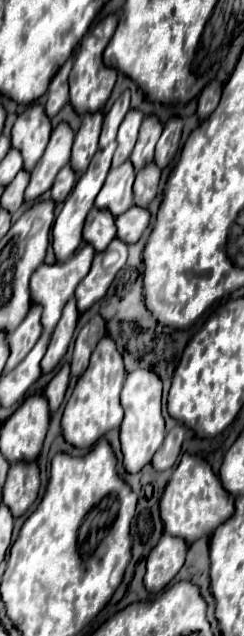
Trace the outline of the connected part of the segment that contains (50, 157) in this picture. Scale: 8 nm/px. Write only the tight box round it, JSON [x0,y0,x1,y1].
[26,121,74,201]

